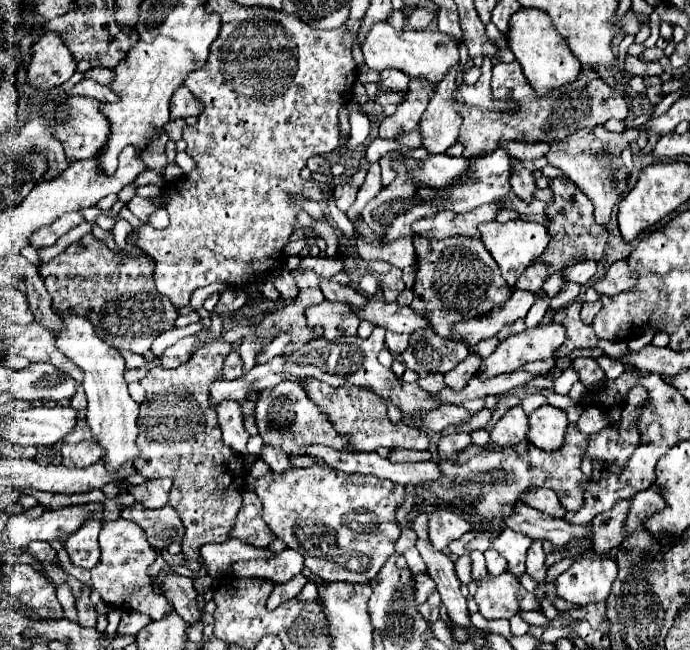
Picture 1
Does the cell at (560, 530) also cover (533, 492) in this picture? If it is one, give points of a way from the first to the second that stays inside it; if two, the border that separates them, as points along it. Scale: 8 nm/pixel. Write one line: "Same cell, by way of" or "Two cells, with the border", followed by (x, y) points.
Two cells, with the border (521, 502), (524, 502), (526, 505), (528, 505), (529, 508), (536, 509), (537, 512), (545, 513), (546, 515), (552, 516), (553, 518), (563, 518)

